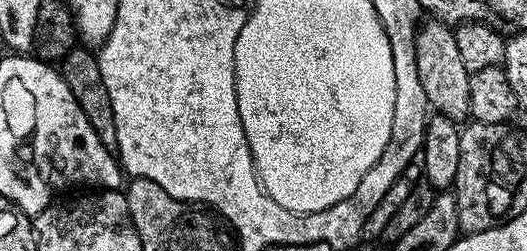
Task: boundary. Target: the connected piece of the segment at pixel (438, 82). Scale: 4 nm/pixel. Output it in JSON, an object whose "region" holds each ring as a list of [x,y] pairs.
{"region":[[[426,19],[417,27],[415,35],[416,67],[419,68],[420,87],[428,95],[428,103],[435,114],[451,117],[455,123],[462,123],[470,117],[470,73],[460,60],[456,48],[456,35],[451,26],[442,21]]]}

